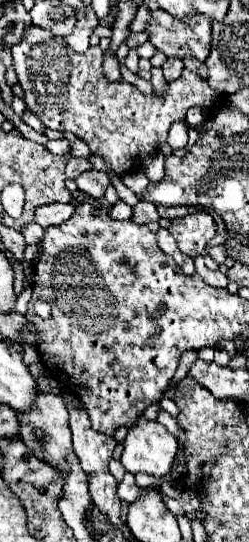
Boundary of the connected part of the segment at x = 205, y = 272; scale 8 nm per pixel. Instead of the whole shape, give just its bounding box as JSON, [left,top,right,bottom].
[194,257,228,289]

